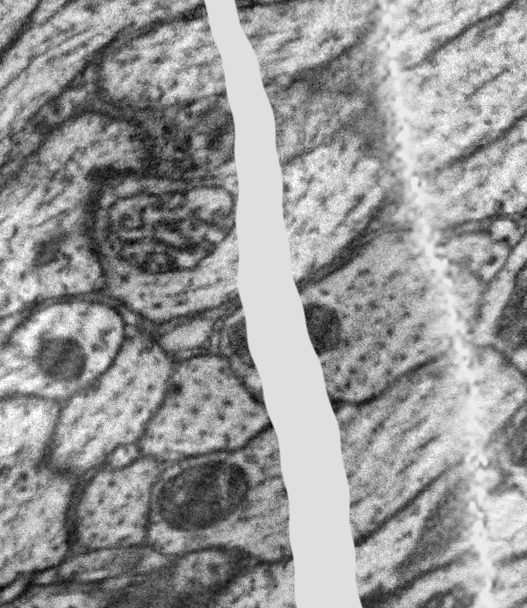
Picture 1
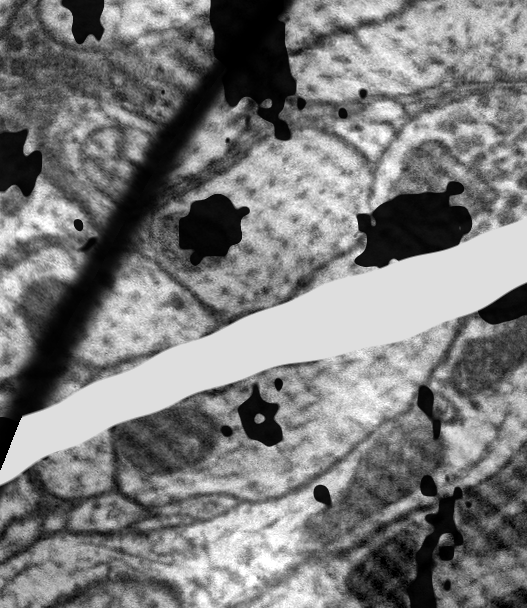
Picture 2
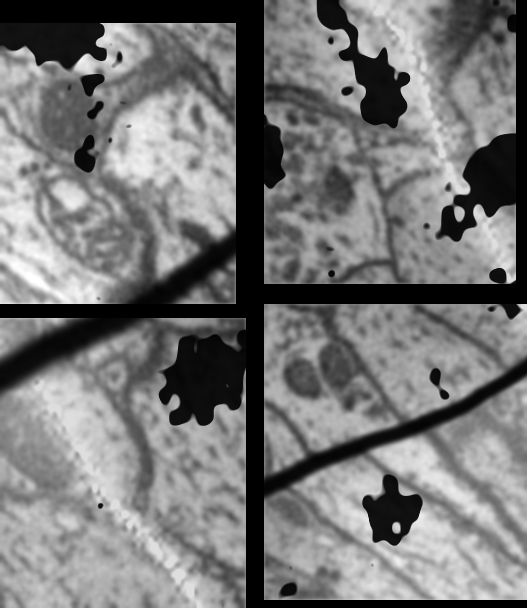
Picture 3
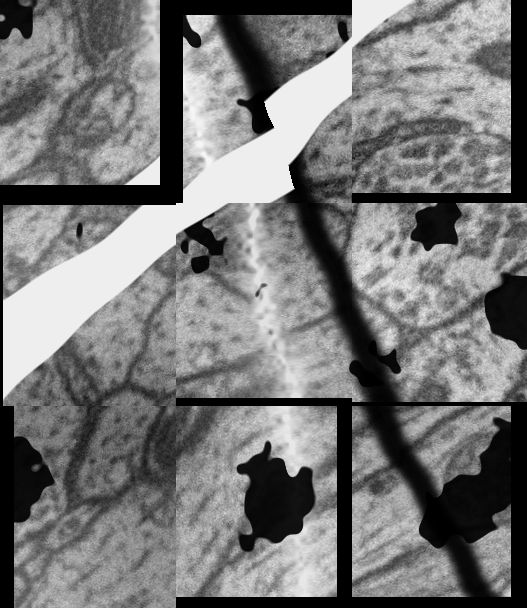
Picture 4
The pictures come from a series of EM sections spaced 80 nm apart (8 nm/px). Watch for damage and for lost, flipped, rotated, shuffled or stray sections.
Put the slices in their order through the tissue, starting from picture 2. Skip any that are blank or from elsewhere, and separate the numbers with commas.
2, 1, 3, 4

